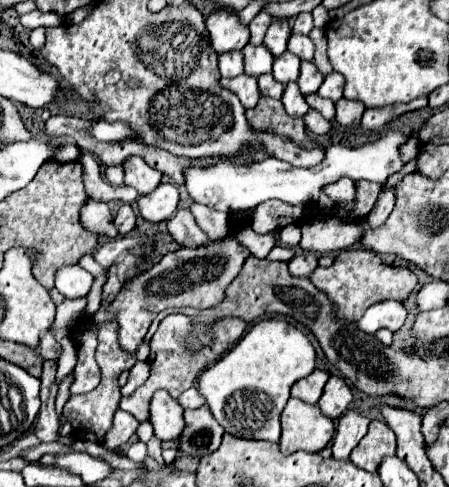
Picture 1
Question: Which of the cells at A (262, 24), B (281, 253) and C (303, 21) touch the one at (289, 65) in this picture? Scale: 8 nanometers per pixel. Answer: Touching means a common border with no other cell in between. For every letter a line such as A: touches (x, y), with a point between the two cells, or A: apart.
A: apart
B: apart
C: apart

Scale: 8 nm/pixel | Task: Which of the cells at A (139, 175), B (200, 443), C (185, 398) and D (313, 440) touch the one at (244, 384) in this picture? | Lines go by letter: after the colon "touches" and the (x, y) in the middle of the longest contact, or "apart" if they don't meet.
A: apart
B: touches (215, 418)
C: touches (201, 394)
D: touches (280, 419)

